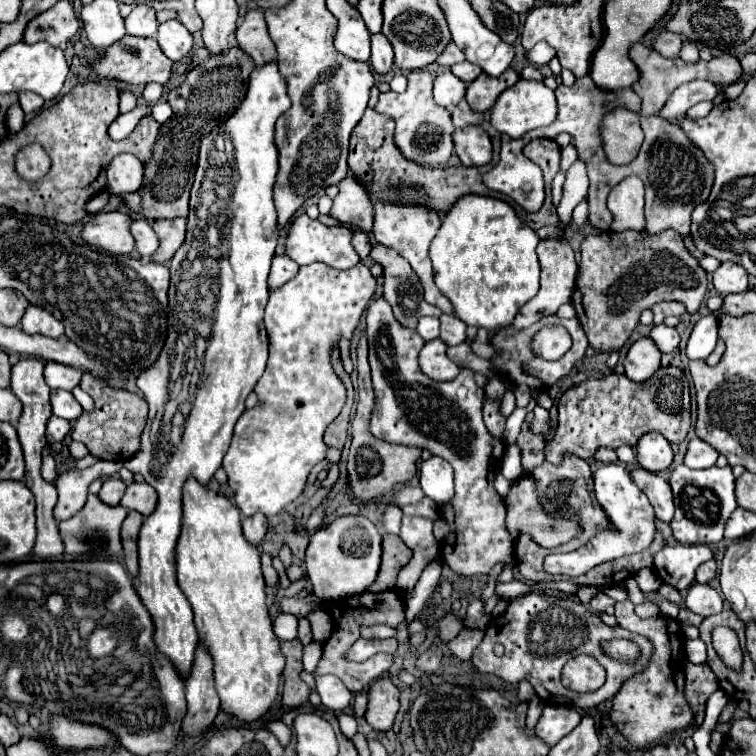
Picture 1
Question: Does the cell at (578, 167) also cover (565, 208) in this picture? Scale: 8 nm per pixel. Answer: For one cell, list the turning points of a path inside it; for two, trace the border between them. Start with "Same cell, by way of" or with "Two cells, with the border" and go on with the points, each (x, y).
Same cell, by way of (576, 188)

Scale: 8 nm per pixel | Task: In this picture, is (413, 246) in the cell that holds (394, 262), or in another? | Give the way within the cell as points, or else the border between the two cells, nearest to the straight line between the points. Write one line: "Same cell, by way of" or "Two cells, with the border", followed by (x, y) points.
Two cells, with the border (377, 243), (397, 249), (397, 252), (405, 260), (409, 261), (409, 264), (411, 264), (421, 281), (424, 299), (429, 304), (439, 308), (442, 314)

